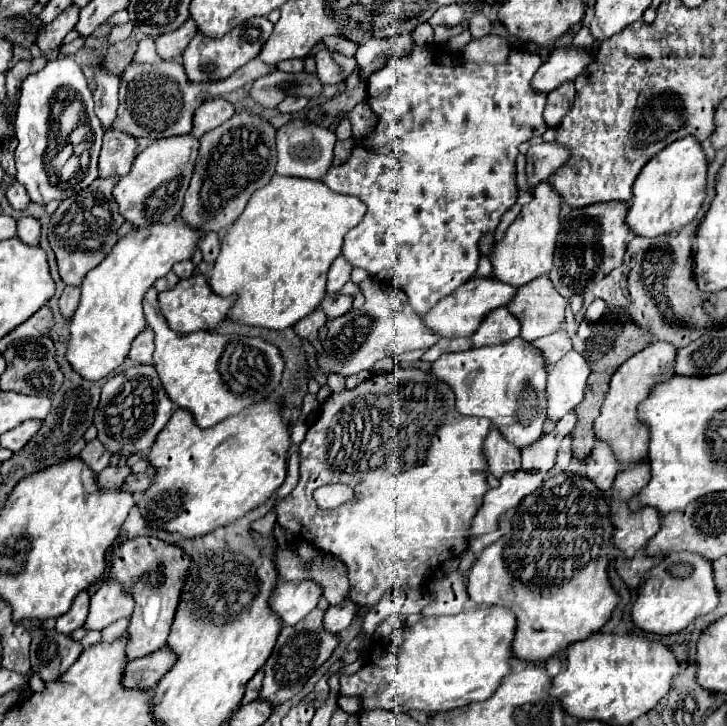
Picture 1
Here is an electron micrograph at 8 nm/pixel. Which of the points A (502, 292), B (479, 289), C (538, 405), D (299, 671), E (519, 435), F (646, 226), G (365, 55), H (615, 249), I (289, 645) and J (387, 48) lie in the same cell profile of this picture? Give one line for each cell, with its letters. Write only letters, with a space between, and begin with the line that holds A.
A B
C E
D I
F
G J
H

